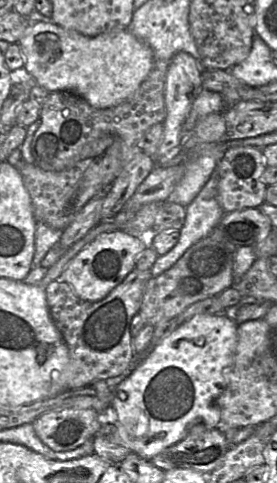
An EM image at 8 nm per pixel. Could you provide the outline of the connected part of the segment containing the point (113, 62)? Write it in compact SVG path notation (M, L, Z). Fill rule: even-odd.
M46 20L32 22L17 44L25 59L23 72L35 84L49 93L75 93L98 109L117 106L130 98L155 62L152 49L127 29L90 37Z

